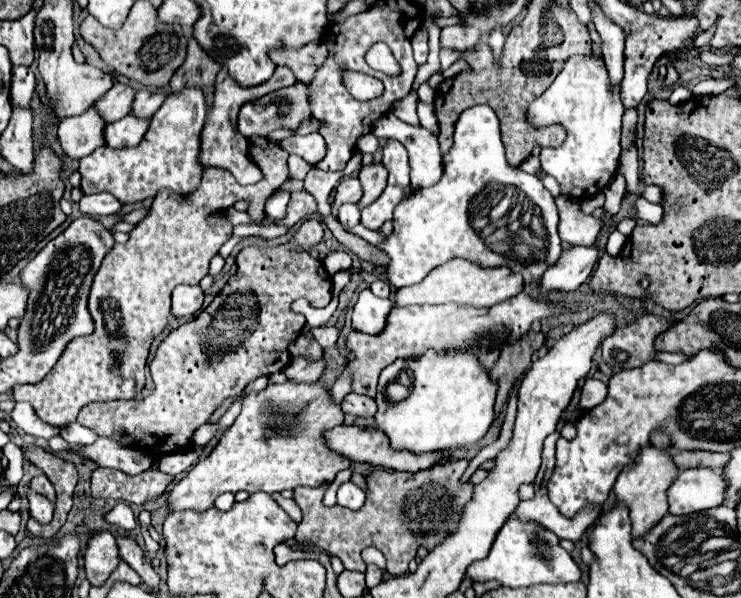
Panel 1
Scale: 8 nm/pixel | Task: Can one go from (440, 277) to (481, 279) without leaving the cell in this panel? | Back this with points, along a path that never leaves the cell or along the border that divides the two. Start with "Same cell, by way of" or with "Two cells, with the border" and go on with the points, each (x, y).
Same cell, by way of (460, 280)

